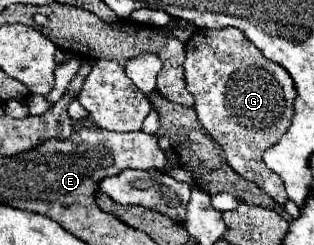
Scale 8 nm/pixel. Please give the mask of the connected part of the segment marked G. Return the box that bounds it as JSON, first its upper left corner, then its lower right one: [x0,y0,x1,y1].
[184,28,296,204]

